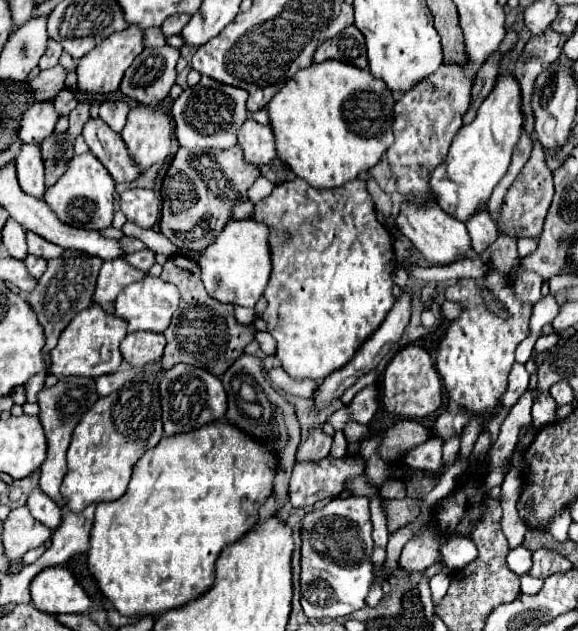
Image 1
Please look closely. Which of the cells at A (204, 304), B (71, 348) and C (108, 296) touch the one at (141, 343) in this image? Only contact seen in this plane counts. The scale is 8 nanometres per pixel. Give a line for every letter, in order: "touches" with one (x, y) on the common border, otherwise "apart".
A: touches (164, 347)
B: touches (120, 344)
C: apart

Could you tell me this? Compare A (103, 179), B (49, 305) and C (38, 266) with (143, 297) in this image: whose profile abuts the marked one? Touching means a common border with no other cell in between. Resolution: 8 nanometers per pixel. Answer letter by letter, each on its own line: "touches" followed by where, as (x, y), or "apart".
A: apart
B: apart
C: apart

